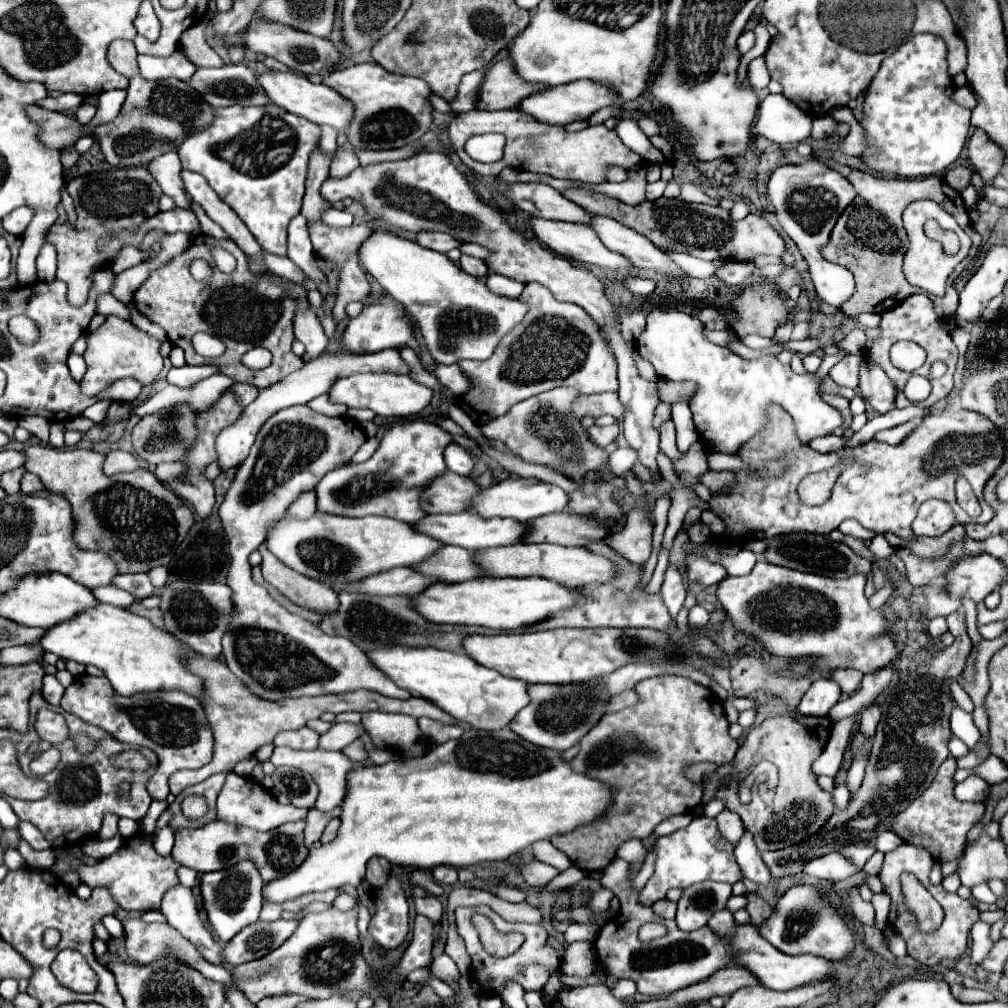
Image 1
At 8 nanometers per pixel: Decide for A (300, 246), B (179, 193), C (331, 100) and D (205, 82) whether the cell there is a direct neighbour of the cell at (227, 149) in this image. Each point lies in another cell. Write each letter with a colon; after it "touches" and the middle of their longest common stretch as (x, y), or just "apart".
A: touches (287, 232)
B: touches (179, 159)
C: touches (294, 114)
D: touches (242, 105)

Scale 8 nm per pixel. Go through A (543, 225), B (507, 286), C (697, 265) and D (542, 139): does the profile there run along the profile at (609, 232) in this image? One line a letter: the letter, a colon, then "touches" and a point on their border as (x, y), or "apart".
A: touches (606, 245)
B: apart
C: touches (674, 262)
D: apart

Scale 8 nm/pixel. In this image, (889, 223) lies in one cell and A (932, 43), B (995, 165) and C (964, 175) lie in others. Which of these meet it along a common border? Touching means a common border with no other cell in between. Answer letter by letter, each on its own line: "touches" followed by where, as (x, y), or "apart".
A: touches (908, 177)
B: apart
C: touches (950, 185)

